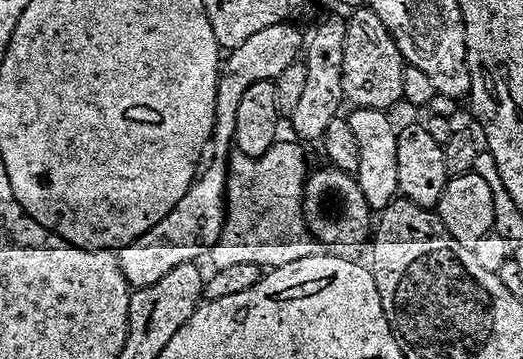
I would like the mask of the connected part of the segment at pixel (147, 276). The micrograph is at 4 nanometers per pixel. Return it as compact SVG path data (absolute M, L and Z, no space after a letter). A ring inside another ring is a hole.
M282 23L263 27L263 31L255 31L255 35L251 35L251 39L247 39L239 47L228 50L226 57L229 58L226 61L224 58L217 74L215 119L213 136L210 137L207 146L208 160L204 162L203 168L183 195L183 199L179 199L179 203L167 216L159 219L159 223L155 223L155 227L151 227L139 239L116 250L119 267L133 289L142 289L151 283L159 283L159 279L163 279L167 271L196 260L201 249L211 249L214 242L219 239L225 226L229 159L239 99L243 99L243 93L256 81L274 82L287 66L298 60L303 49L303 33L301 37L295 26L293 23Z

